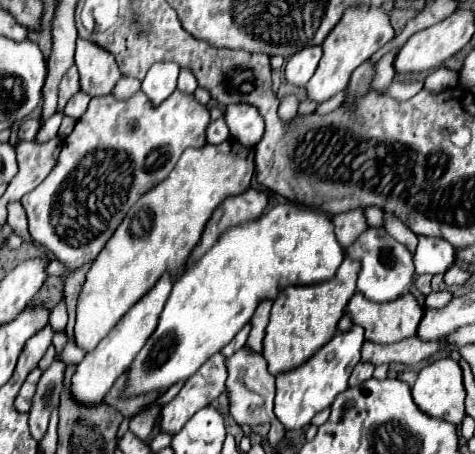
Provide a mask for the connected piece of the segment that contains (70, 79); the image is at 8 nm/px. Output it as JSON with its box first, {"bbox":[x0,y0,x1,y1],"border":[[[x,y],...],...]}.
{"bbox":[57,67,79,113],"border":[[[71,67],[61,83],[59,83],[59,99],[57,99],[57,113],[63,113],[67,101],[79,91],[79,73],[77,73],[77,67]]]}

